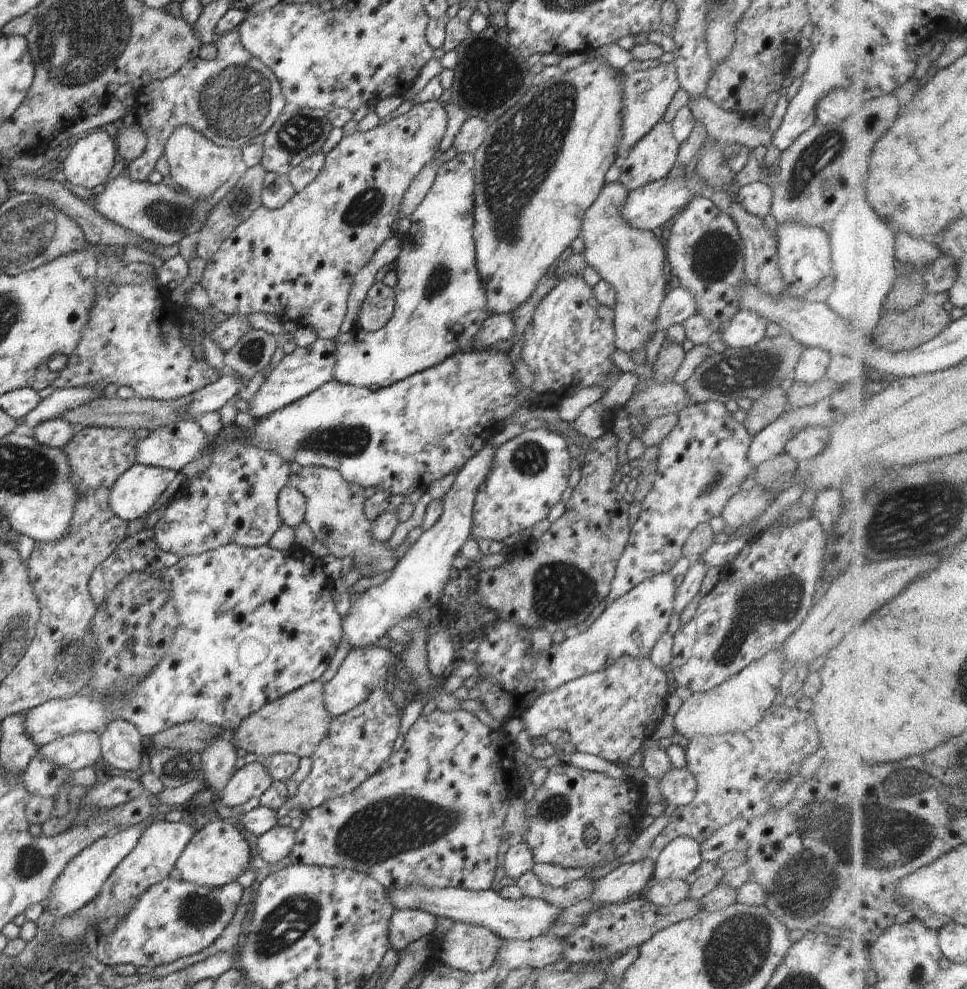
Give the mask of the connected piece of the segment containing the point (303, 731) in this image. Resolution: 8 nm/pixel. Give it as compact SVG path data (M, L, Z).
M312 681L274 702L266 703L260 710L247 716L232 732L236 735L238 746L244 748L247 753L252 752L258 756L290 753L300 759L311 757L318 744L327 737L332 720L325 707L324 685L321 681Z

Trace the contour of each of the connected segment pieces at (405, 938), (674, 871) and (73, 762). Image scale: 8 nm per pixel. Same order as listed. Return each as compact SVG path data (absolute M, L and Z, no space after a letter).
M421 910L394 911L389 920L387 938L394 950L403 951L412 941L432 934L436 917Z
M676 837L669 842L653 857L655 871L652 882L659 883L666 879L685 881L703 860L700 845L690 837Z
M98 732L66 734L38 747L39 753L69 771L97 768L103 765L99 735Z

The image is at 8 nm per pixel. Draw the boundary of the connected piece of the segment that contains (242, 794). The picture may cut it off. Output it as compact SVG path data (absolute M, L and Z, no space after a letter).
M263 762L246 763L235 772L231 781L217 797L230 808L240 806L250 798L260 798L270 788L272 781L273 778L265 769Z

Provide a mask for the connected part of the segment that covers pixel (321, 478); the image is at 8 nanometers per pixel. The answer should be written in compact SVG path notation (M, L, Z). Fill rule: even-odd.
M301 467L297 468L296 480L291 485L299 490L306 499L306 512L303 522L314 533L315 540L329 550L329 555L338 557L351 556L354 562L352 576L344 578L346 586L352 588L356 580L364 576L364 569L371 568L374 576L380 572L392 570L396 566L396 549L391 549L386 543L373 541L369 521L363 513L365 503L364 487L350 484L336 469L326 467Z

